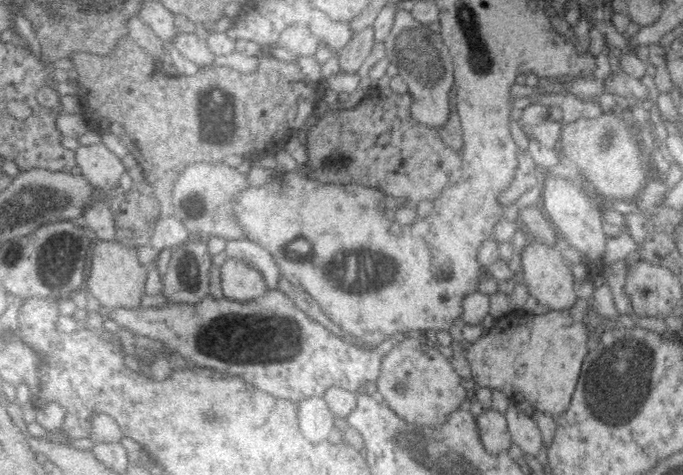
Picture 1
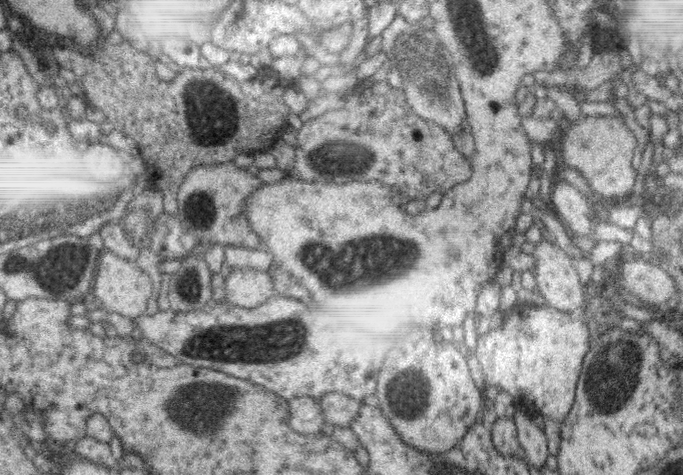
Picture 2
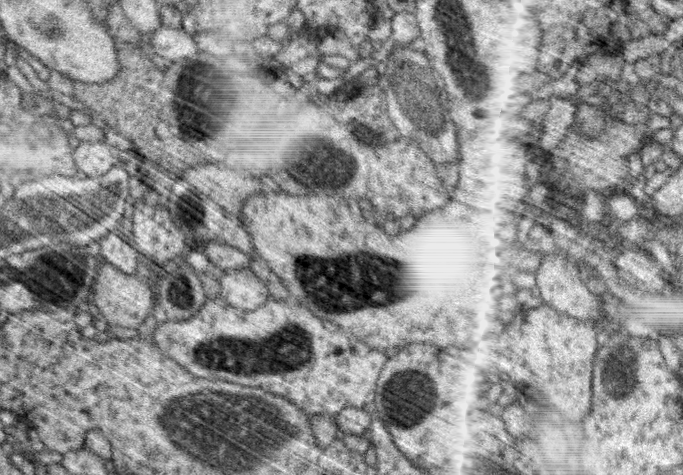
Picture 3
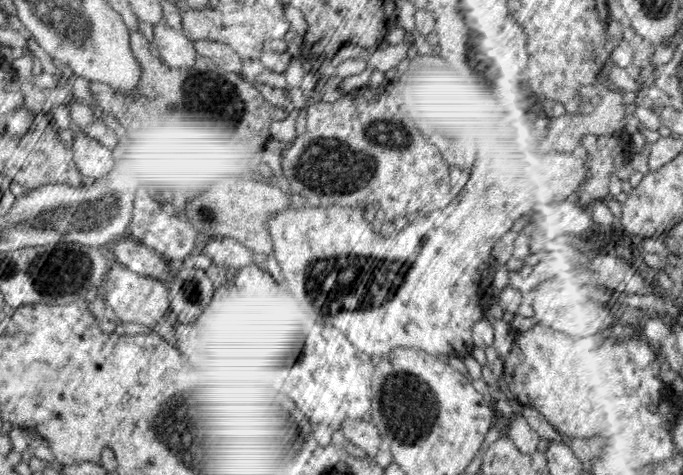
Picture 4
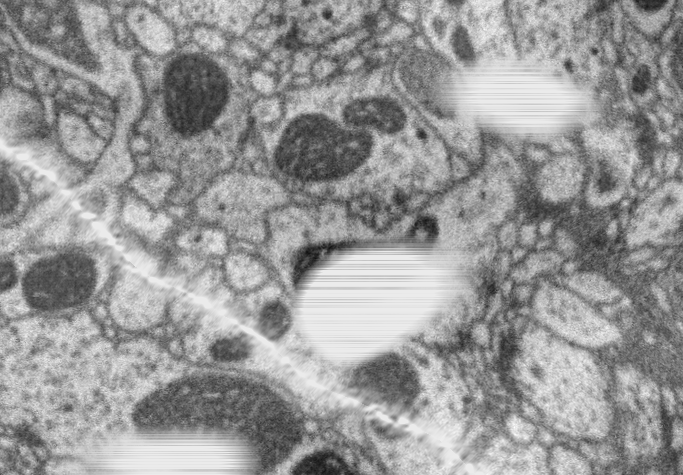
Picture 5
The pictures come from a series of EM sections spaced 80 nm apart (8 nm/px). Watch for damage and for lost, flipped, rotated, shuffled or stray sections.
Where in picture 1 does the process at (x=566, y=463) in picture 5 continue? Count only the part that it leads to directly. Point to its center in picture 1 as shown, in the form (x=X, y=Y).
(x=525, y=434)

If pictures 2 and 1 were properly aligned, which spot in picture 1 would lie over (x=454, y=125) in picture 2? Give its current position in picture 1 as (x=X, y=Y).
(x=447, y=129)

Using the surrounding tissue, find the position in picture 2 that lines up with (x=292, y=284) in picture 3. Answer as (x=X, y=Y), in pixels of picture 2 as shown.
(x=300, y=277)

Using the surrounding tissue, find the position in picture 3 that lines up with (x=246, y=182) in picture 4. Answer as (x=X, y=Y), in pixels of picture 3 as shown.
(x=229, y=174)

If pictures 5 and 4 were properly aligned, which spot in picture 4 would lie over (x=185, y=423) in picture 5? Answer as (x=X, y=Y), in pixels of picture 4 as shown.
(x=193, y=430)

